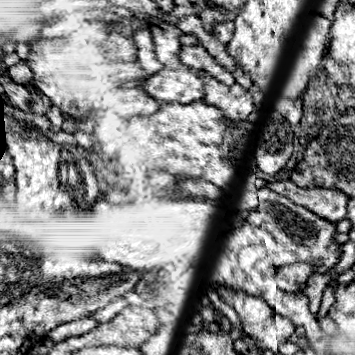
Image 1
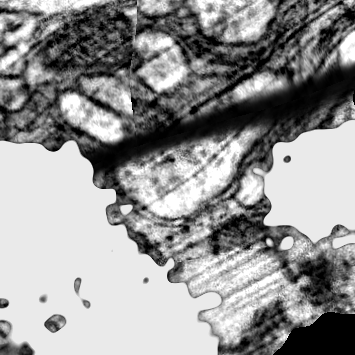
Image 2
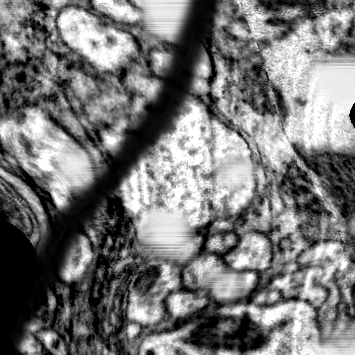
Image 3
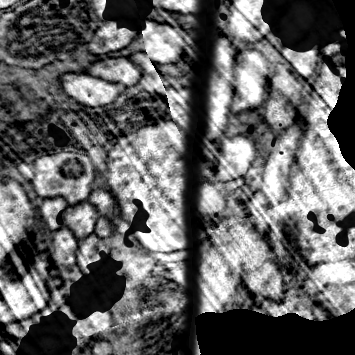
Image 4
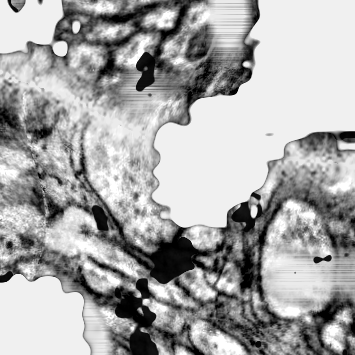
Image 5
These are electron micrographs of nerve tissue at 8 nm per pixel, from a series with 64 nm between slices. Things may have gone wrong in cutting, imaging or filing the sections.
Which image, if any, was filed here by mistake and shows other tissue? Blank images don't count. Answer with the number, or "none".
1

